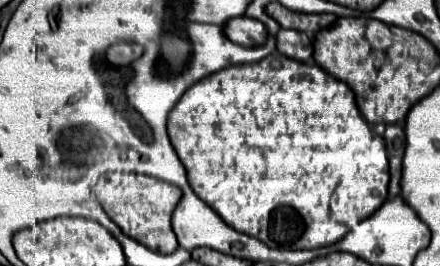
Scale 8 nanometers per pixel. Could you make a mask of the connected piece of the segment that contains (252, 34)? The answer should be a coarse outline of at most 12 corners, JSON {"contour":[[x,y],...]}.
{"contour":[[249,17],[225,25],[237,45],[259,47],[267,41],[267,27]]}

